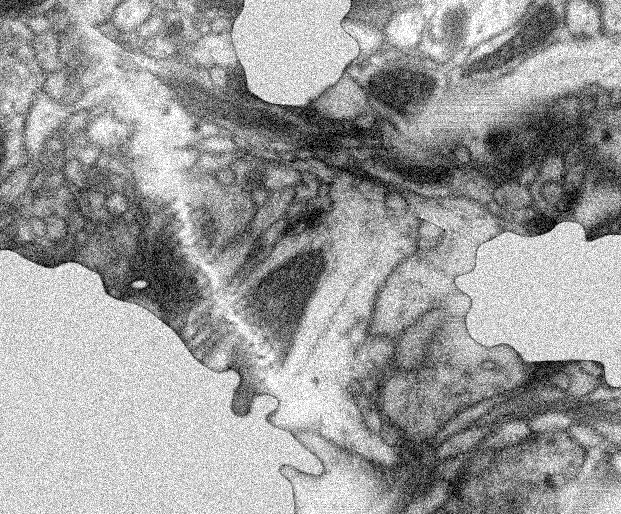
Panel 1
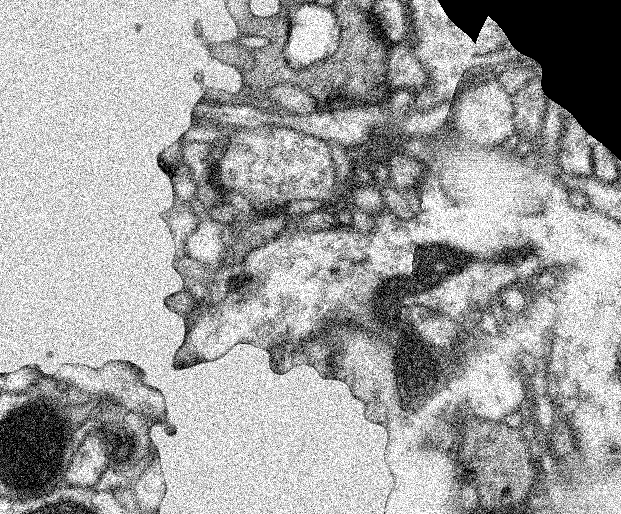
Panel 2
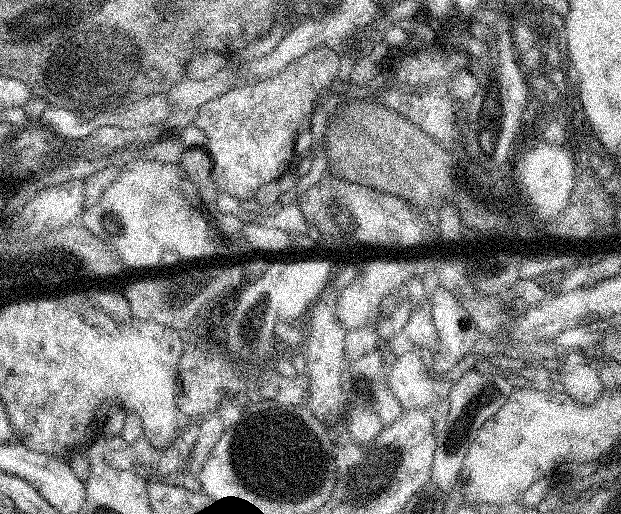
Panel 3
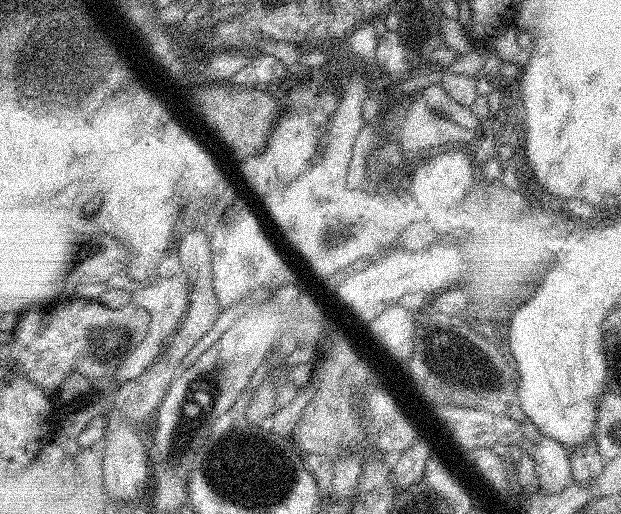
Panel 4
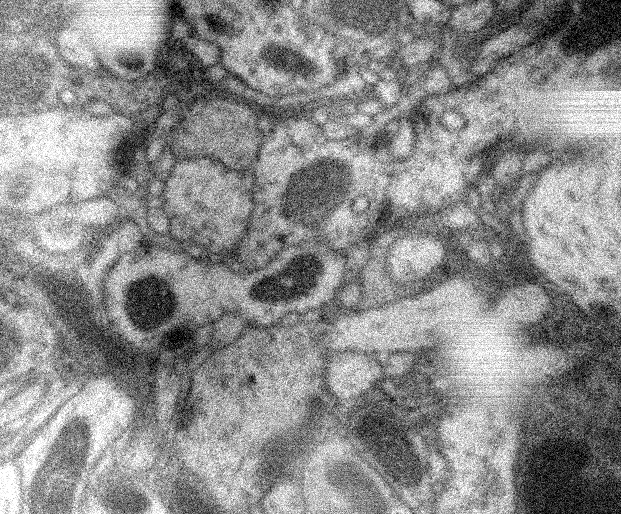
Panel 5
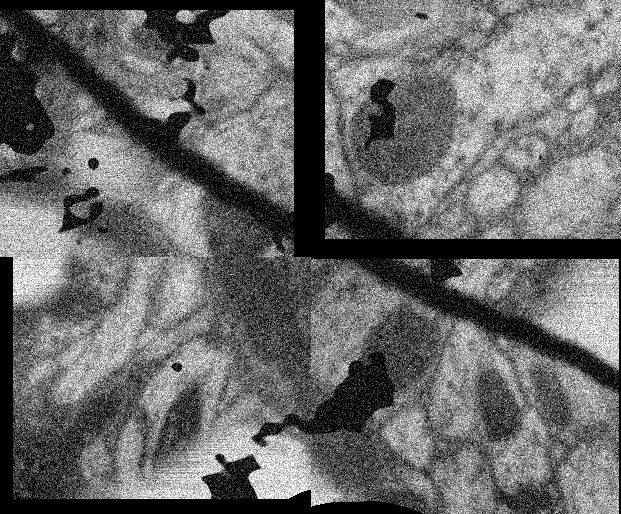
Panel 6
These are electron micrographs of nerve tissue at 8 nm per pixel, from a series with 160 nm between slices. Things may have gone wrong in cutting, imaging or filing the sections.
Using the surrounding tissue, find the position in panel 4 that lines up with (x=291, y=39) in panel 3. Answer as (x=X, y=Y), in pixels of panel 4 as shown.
(x=192, y=70)

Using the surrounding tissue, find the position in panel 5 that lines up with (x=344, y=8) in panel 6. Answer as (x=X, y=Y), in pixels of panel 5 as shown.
(x=272, y=76)

